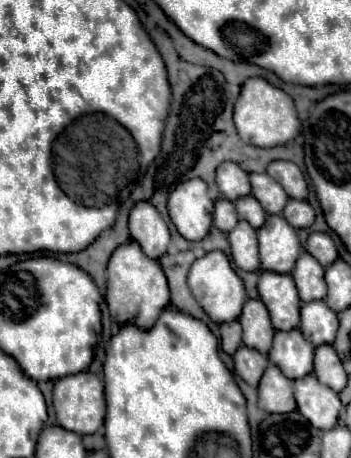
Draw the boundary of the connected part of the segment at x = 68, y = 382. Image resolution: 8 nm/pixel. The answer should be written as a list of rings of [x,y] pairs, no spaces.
[[[91,372],[71,374],[59,378],[53,386],[53,408],[57,414],[57,424],[65,430],[75,430],[77,434],[93,434],[103,426],[105,416],[105,398],[103,398],[103,380]]]

